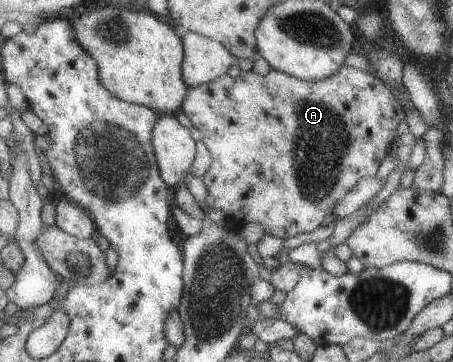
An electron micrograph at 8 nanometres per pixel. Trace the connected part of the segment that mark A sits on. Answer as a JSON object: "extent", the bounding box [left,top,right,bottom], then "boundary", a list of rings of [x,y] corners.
{"extent":[181,65,405,239],"boundary":[[[343,65],[335,74],[323,80],[301,80],[288,75],[286,72],[272,70],[268,75],[261,76],[252,70],[241,72],[238,77],[222,76],[213,82],[194,86],[188,91],[188,98],[181,107],[183,112],[191,121],[193,126],[201,132],[202,141],[207,145],[214,158],[213,166],[205,175],[204,183],[210,192],[205,211],[220,209],[229,217],[233,223],[241,226],[246,222],[259,223],[264,227],[267,234],[277,238],[287,239],[297,233],[308,233],[315,231],[323,225],[323,221],[331,214],[335,214],[335,207],[354,189],[359,181],[364,178],[375,178],[379,165],[383,163],[385,156],[389,155],[390,148],[398,136],[399,127],[405,121],[405,109],[395,97],[395,93],[387,85],[383,84],[374,74],[361,69],[353,69]]]}

